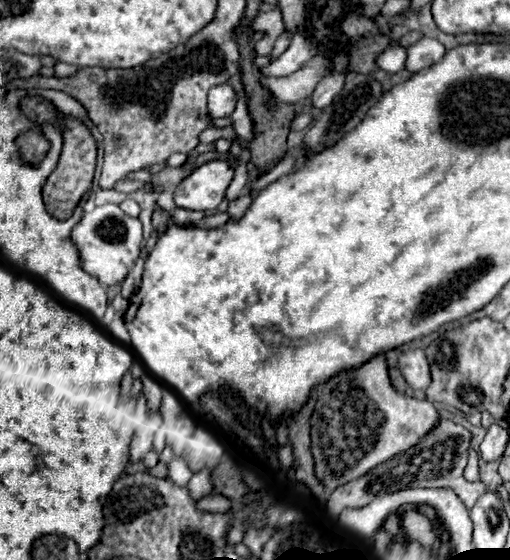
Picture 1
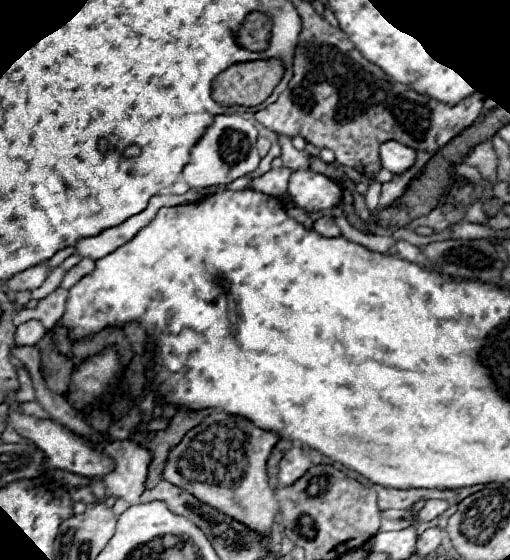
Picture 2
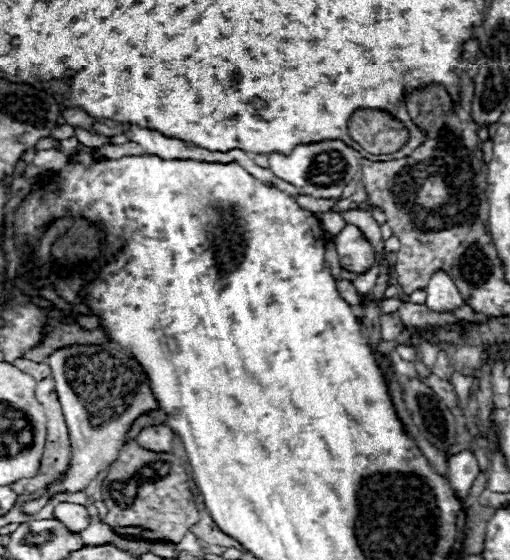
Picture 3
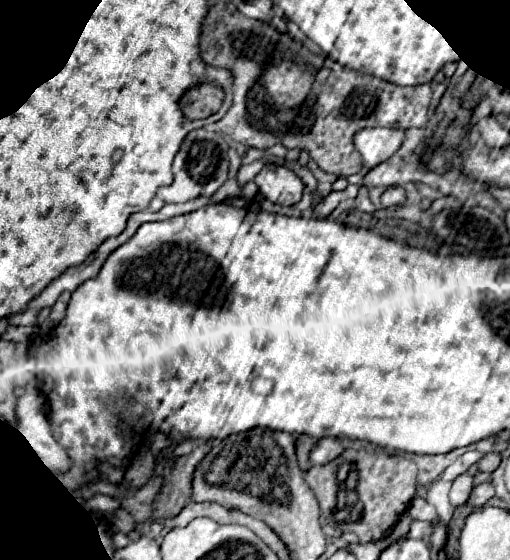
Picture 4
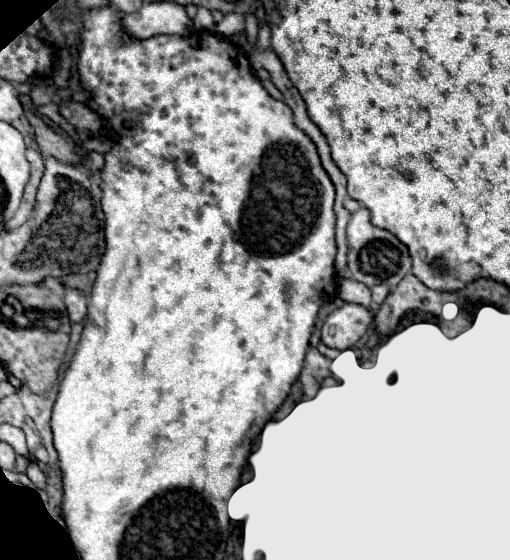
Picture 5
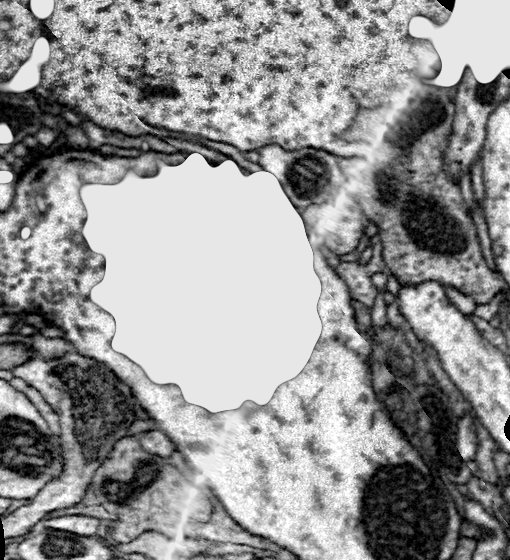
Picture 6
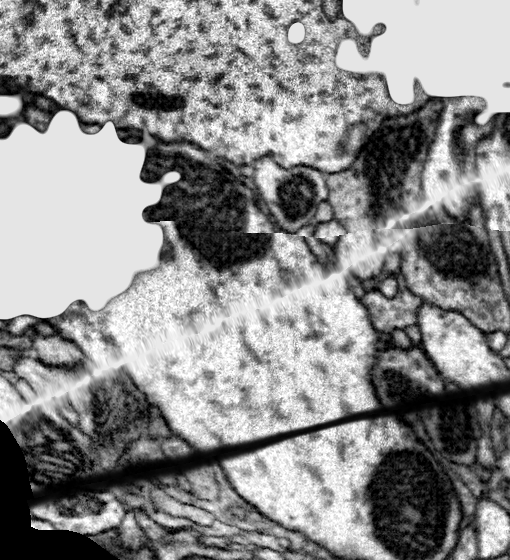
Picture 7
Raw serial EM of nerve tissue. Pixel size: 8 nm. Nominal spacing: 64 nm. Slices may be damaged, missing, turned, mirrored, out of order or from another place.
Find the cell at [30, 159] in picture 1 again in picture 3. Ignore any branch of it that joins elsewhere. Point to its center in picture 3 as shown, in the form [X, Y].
[435, 201]

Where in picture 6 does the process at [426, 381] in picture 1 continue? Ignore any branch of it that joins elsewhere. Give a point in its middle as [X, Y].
[155, 443]

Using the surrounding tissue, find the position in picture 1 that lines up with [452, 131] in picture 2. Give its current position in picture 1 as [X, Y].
[241, 38]

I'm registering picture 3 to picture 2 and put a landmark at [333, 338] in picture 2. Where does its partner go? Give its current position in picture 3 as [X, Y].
[273, 375]

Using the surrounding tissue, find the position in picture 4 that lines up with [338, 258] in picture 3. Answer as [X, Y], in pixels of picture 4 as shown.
[281, 202]

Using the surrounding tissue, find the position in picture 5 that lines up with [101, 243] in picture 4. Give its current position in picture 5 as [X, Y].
[321, 144]

